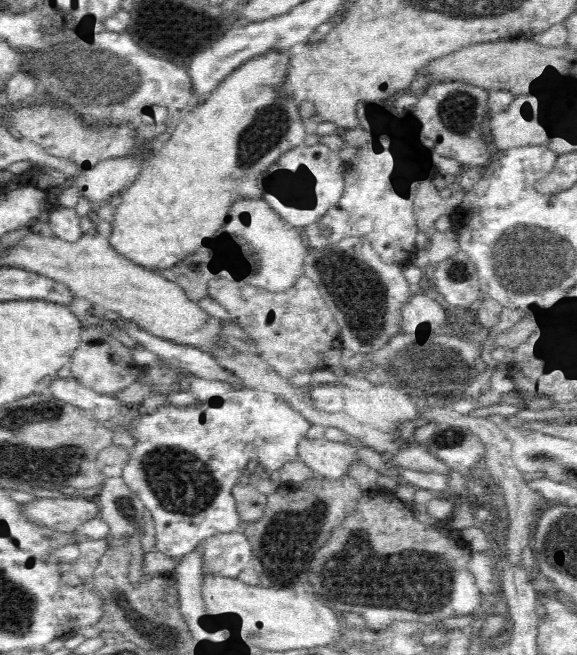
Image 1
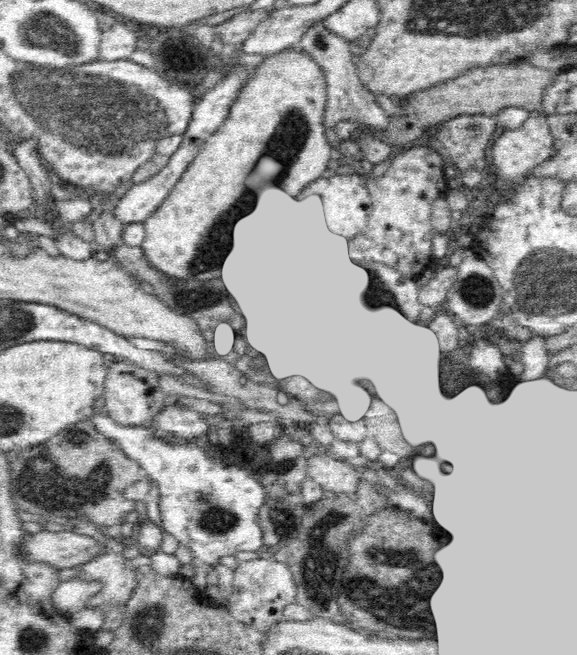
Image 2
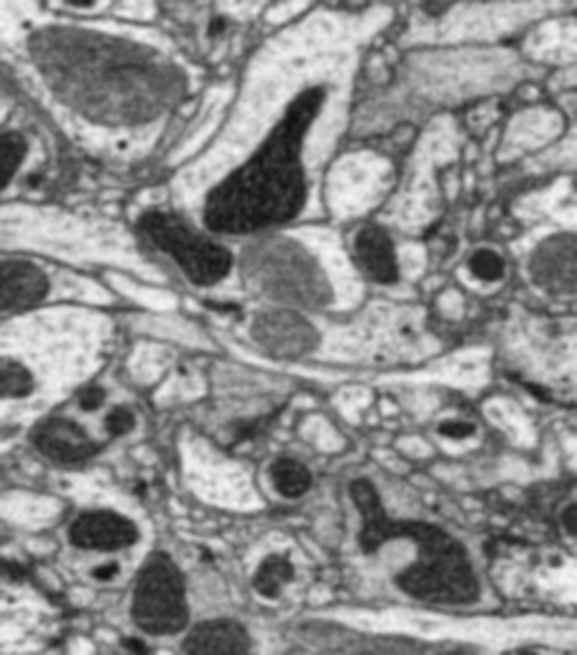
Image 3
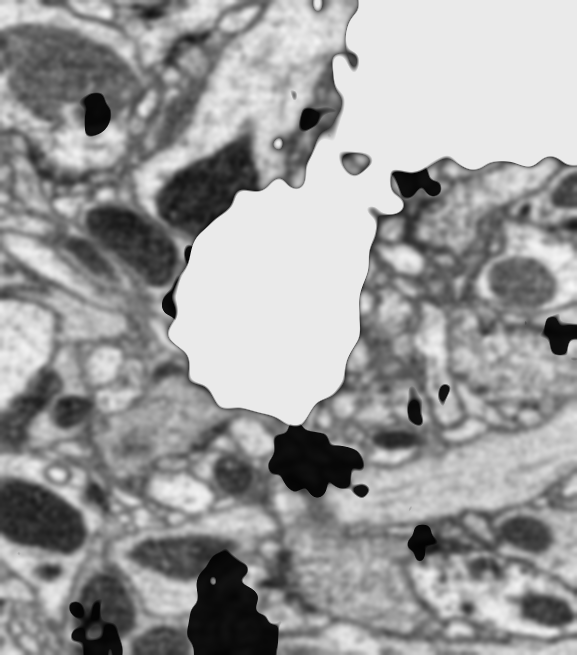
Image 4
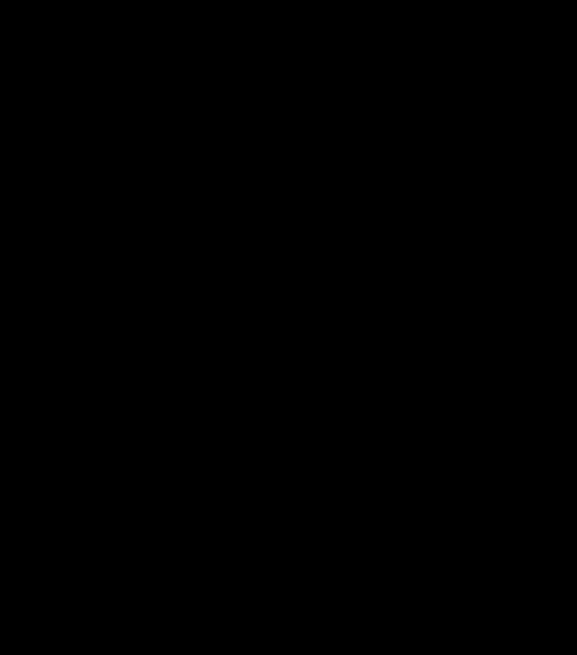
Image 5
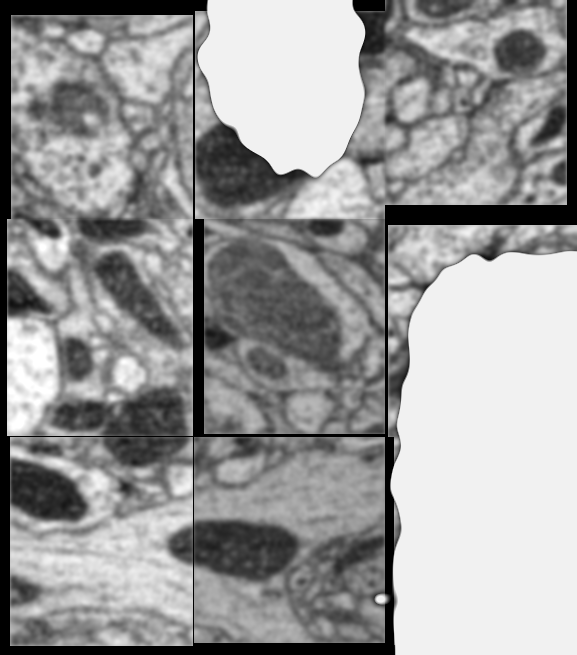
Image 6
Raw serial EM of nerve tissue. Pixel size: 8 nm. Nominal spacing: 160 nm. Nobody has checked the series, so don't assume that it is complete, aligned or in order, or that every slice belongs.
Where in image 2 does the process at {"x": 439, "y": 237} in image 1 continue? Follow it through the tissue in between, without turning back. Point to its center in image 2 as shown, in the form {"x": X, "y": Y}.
{"x": 437, "y": 291}

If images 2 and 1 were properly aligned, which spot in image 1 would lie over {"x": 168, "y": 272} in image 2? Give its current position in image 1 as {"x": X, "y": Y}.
{"x": 147, "y": 241}

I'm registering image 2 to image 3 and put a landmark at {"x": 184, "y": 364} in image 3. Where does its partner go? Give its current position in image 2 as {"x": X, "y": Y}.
{"x": 171, "y": 400}

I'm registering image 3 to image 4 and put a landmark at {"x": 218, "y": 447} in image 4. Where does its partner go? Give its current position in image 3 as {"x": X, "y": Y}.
{"x": 272, "y": 443}

